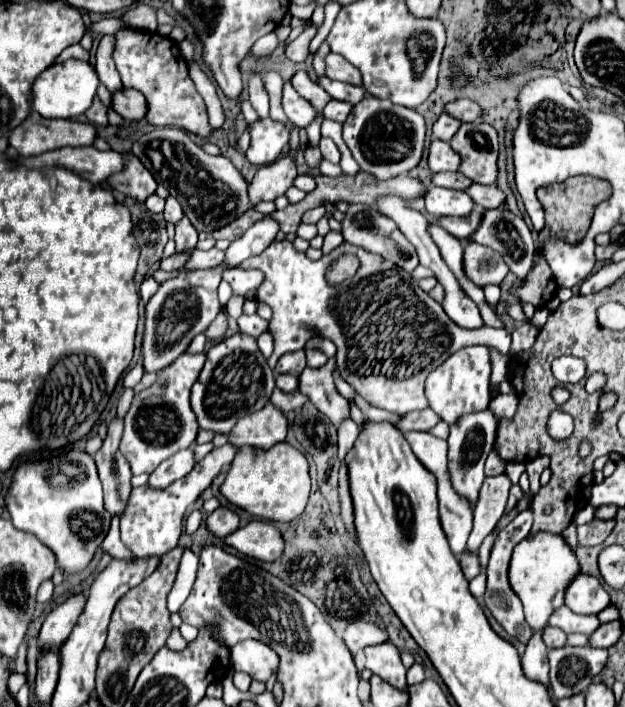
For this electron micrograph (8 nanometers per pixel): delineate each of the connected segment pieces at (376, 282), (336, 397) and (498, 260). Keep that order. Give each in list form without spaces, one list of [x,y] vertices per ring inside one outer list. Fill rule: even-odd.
[[[281,240],[281,242],[273,242],[259,256],[245,260],[239,268],[243,270],[257,268],[265,272],[265,280],[257,290],[257,300],[269,304],[273,310],[269,332],[273,334],[275,350],[271,358],[267,360],[271,368],[275,368],[277,360],[283,354],[301,350],[301,346],[307,344],[313,332],[319,332],[323,338],[329,338],[331,342],[337,344],[335,358],[337,358],[337,370],[341,378],[347,384],[351,384],[371,406],[385,408],[395,414],[405,414],[405,412],[427,408],[429,402],[425,398],[425,378],[429,376],[429,372],[439,368],[453,352],[473,344],[473,330],[465,330],[453,324],[453,320],[449,320],[441,304],[435,302],[427,292],[423,292],[409,272],[349,242],[343,242],[329,256],[325,254],[321,260],[309,260],[307,254],[295,250],[295,246],[289,240]],[[341,252],[343,254],[353,252],[359,256],[361,260],[359,274],[353,280],[347,280],[345,284],[329,286],[325,280],[325,270]]]
[[[329,358],[321,368],[305,368],[299,376],[299,390],[333,422],[335,428],[339,428],[339,424],[349,418],[349,402],[335,390],[333,370],[335,358]]]
[[[469,240],[465,244],[465,274],[477,284],[477,286],[485,286],[485,284],[501,284],[501,280],[507,276],[509,268],[503,260],[503,256],[487,246],[481,246],[473,240]]]

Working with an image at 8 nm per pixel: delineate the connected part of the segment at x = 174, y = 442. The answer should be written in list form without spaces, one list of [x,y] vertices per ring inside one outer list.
[[[183,352],[173,364],[159,370],[157,380],[151,384],[151,388],[135,394],[131,408],[125,414],[127,426],[125,426],[123,440],[121,440],[121,452],[129,460],[133,474],[143,474],[143,472],[151,474],[163,460],[167,460],[175,452],[195,442],[199,424],[189,404],[189,392],[203,364],[205,364],[203,352],[199,354]]]

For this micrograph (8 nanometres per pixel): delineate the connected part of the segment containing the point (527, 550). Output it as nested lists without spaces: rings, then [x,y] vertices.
[[[541,532],[541,534],[535,534],[533,538],[525,538],[521,544],[515,546],[513,558],[509,564],[509,582],[513,592],[523,602],[527,624],[533,630],[543,630],[553,610],[563,606],[565,590],[579,572],[581,568],[575,552],[559,534]]]

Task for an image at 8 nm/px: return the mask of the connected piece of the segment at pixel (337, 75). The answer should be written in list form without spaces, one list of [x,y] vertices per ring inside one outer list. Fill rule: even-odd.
[[[329,54],[325,58],[325,62],[327,62],[327,76],[329,78],[339,80],[339,82],[347,82],[353,86],[361,86],[361,72],[353,64],[349,64],[343,56]]]

